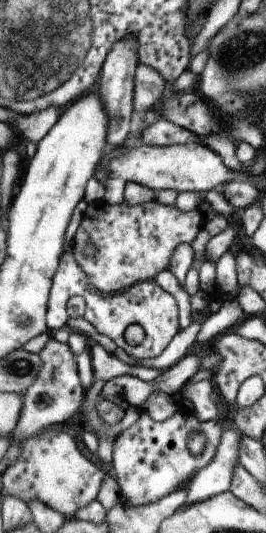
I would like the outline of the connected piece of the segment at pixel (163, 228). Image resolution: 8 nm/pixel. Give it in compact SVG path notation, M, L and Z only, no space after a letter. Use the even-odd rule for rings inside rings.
M96 199L92 205L88 205L88 209L84 209L84 217L74 231L70 247L74 259L86 275L88 287L102 295L116 295L136 283L152 281L168 267L172 251L178 245L190 245L202 227L204 219L198 209L182 213L174 205L166 207L156 201L128 207L126 203L108 205L104 199ZM88 241L96 247L94 257L82 255L82 249Z

